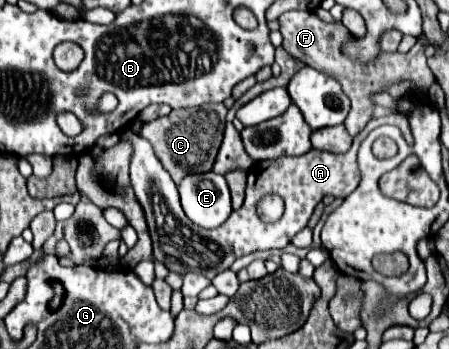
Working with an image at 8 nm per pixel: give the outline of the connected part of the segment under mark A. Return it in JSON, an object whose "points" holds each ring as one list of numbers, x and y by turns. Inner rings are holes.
{"points":[[392,113,388,117,372,119,364,127,364,131,360,131,360,135,354,137,350,151,346,151,342,155,310,149,306,155,300,155,300,157,280,157,276,161,262,161,262,163,252,165,248,169,248,187,246,187,246,199,244,199,242,207,232,211,230,217,218,229,210,229,210,231,196,227,184,215,184,211,180,207,180,197,176,191,176,183,170,179,168,171,162,167,162,163,154,155,152,145,144,137,132,133,130,129,120,131,120,139,128,141,132,145,130,181,132,181,134,195,146,215,146,223,148,223,150,237,154,243,154,259,164,263,168,271,174,271,178,275,186,275,190,271,200,271,202,275,212,279,220,271,230,269,230,265,242,255,248,255,254,251,266,251,266,249,284,249,292,241,292,237,308,225,308,219,310,219,314,207,322,201,324,195,334,195,334,197,344,199,358,187,360,171,358,171,358,163,356,163,356,153,358,153,360,141,374,127,384,125,384,123,400,127,400,131,408,133,412,139,408,117],[270,193,280,195,286,203,284,215,272,225,262,223,256,215,258,199,264,195,270,195]]}

